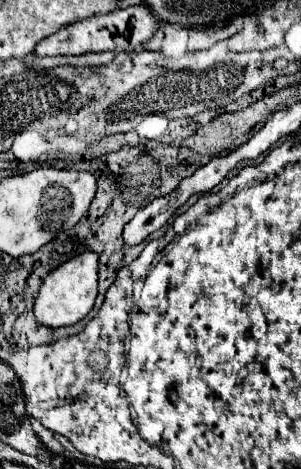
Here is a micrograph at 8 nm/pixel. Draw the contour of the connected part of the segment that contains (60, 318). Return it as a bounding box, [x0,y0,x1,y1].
[35,250,99,328]

